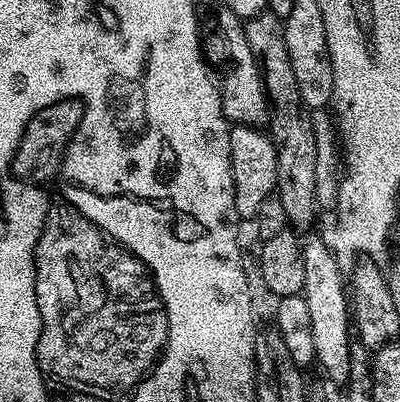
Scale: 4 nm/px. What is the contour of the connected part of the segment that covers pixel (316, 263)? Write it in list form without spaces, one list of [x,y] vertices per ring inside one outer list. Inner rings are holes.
[[[323,238],[302,239],[305,260],[303,299],[311,313],[313,350],[318,369],[327,370],[335,382],[349,380],[350,346],[353,343],[353,311],[349,305],[349,286],[345,281],[344,267],[335,259],[335,251]]]

